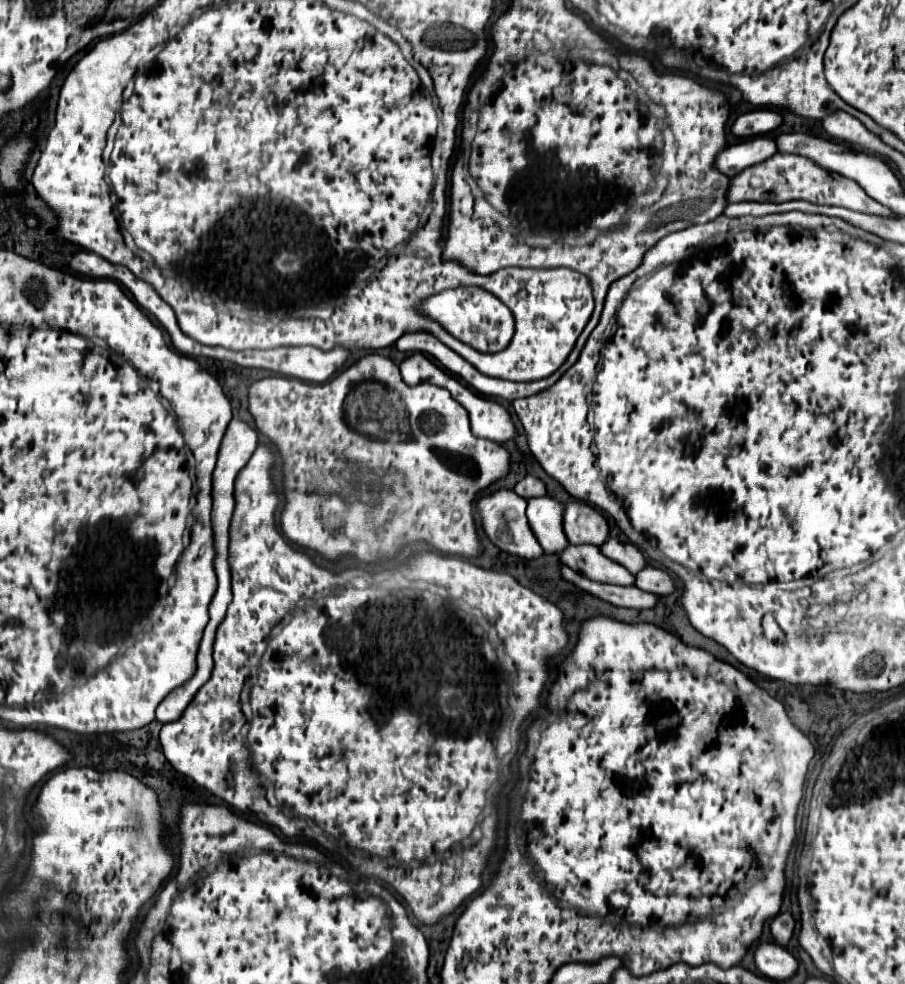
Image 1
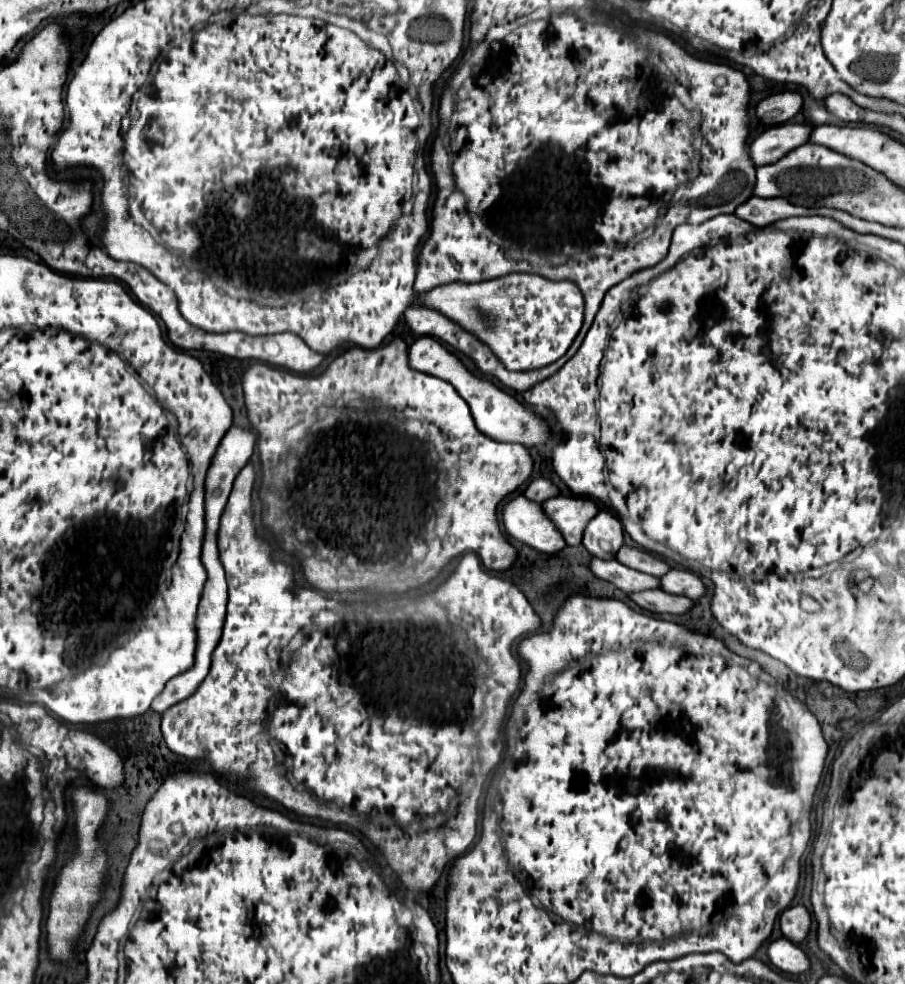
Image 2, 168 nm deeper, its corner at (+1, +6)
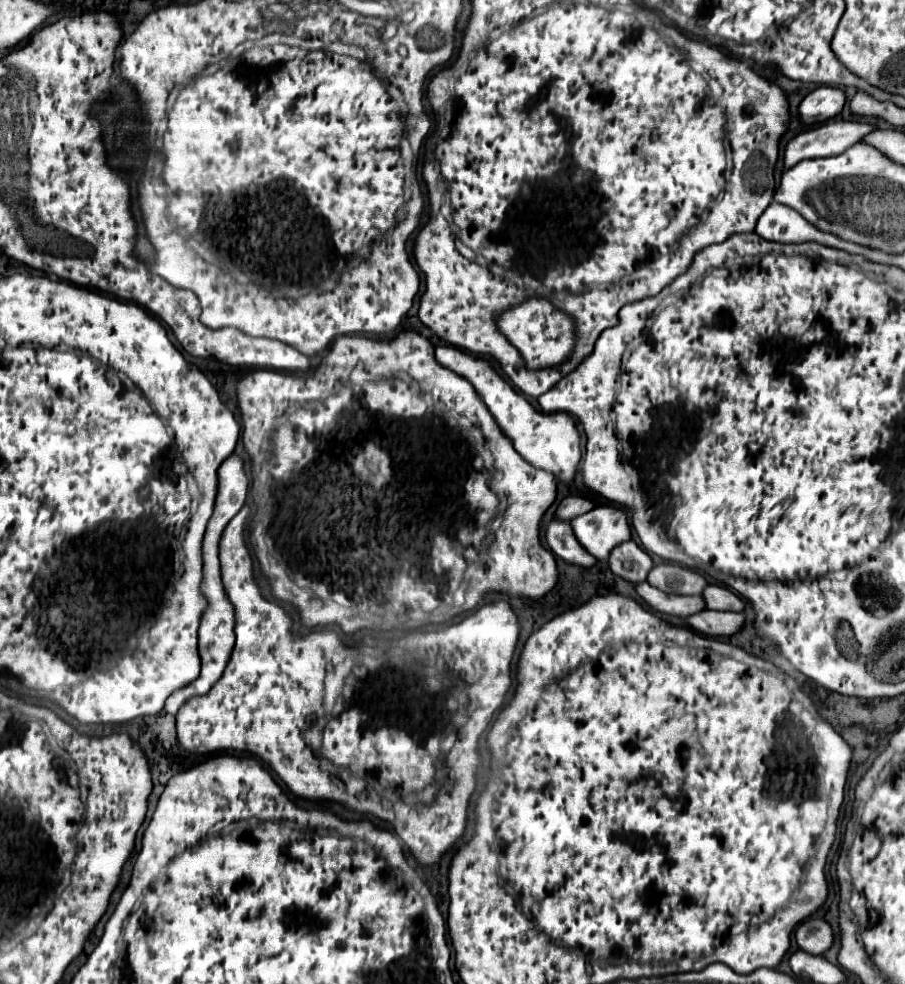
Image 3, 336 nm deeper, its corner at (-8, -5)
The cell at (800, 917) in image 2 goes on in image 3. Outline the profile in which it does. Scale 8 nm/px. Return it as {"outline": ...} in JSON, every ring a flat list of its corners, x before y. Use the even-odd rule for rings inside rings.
{"outline":[[809,918,799,924,795,938,799,948,809,954,825,954,833,946,833,930,821,918]]}

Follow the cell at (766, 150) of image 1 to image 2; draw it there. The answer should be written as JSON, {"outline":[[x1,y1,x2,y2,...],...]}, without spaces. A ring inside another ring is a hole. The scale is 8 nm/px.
{"outline":[[786,123,786,125,770,127,764,133,760,133,748,147,748,155,754,167,778,161,788,151,796,149,798,145,804,145,808,139,808,131,812,131,812,127]]}

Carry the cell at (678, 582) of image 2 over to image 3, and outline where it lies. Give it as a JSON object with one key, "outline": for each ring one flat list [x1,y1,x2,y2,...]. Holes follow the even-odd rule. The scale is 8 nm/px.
{"outline":[[715,584,707,586,703,598,705,598,707,606,713,610,731,610,731,612,745,610,745,602,741,600,741,596,737,596,735,592,731,592,725,586,715,586]]}

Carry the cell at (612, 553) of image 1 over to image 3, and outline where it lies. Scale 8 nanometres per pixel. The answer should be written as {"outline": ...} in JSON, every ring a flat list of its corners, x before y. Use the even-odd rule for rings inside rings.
{"outline":[[657,564,649,572,647,582,667,594,703,594,709,586,703,574,679,564]]}

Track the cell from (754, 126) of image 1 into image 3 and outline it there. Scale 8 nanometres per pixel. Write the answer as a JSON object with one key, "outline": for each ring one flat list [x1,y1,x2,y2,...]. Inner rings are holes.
{"outline":[[819,86,813,90,809,96,799,106,801,120,805,124,817,124,817,122,827,122,835,118,843,106,845,106,845,92,841,88,831,88,831,86]]}

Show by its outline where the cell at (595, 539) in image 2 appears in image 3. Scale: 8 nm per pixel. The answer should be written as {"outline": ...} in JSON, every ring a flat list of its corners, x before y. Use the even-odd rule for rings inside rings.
{"outline":[[629,540,611,552,609,568,613,570,613,574,629,582,645,582,647,574,653,568,653,560,641,546]]}

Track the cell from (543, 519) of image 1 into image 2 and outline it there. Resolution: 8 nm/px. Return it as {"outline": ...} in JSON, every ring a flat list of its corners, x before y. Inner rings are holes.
{"outline":[[556,495,542,503,544,513,554,523,554,527,562,533,566,545,580,545,580,535,584,531,584,523,596,515,598,505,586,497,564,497]]}

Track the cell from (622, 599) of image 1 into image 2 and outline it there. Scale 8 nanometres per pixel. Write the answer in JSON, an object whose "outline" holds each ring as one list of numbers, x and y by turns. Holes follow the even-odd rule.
{"outline":[[646,589,646,591,636,591,628,595,636,605,642,609,648,609,652,613,672,613,672,615,682,615,686,613,694,601,682,595,672,595,662,589]]}

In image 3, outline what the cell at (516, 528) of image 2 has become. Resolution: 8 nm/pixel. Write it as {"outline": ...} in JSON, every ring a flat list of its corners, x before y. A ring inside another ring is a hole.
{"outline":[[553,520,547,526,547,544,553,550,555,556,563,558,565,562,579,564,585,568,591,568,597,564,597,558,593,558,573,536,573,528,569,522,563,520]]}

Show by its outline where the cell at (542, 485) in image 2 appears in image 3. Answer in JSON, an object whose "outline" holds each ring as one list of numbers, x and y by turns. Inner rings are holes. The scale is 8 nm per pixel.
{"outline":[[567,496,557,508,557,518,569,522,581,514,587,514,593,508,595,508,595,504,583,496]]}

